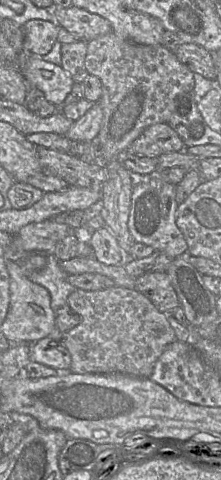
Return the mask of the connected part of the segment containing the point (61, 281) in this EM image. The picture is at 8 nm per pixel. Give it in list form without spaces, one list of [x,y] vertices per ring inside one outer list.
[[[52,253],[45,254],[47,255],[45,267],[27,275],[32,282],[43,286],[49,291],[51,308],[56,312],[67,303],[68,296],[77,288],[68,282],[67,276],[69,274],[59,266],[59,260]]]

